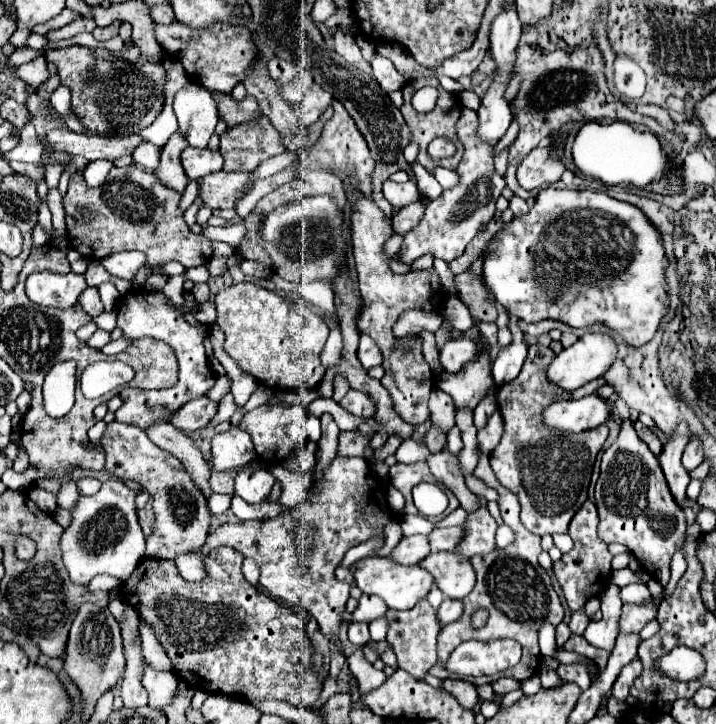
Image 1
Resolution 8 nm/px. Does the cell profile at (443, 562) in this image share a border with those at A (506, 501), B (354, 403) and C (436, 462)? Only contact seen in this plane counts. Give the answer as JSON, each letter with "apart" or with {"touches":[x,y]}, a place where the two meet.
{"A":{"touches":[475,577]},"B":"apart","C":"apart"}

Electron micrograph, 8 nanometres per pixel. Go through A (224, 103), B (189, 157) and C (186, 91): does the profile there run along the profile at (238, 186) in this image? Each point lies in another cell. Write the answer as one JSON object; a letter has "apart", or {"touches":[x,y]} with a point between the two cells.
{"A":"apart","B":{"touches":[210,173]},"C":"apart"}

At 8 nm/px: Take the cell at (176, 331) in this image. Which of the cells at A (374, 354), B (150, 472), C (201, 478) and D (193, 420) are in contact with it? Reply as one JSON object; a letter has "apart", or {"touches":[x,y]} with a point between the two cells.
{"A":"apart","B":{"touches":[131,424]},"C":{"touches":[157,422]},"D":{"touches":[183,405]}}

